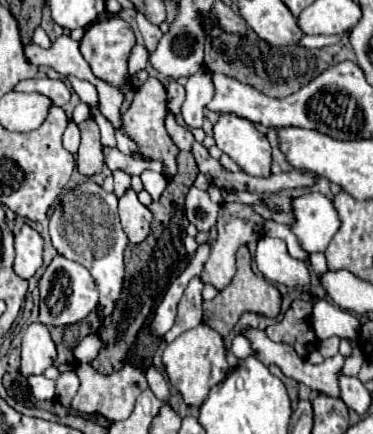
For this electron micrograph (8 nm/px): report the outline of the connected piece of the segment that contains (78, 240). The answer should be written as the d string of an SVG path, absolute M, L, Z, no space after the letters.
M93 181L77 185L55 209L49 223L49 233L59 255L81 263L93 275L99 287L99 317L105 319L111 315L123 291L123 251L127 247L127 237L123 235L117 219L117 197L105 193Z

